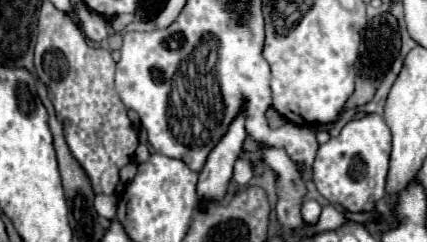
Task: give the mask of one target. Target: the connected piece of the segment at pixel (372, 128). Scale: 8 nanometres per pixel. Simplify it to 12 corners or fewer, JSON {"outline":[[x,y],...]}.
{"outline":[[349,121],[319,147],[313,181],[333,205],[373,211],[385,195],[391,131]]}

